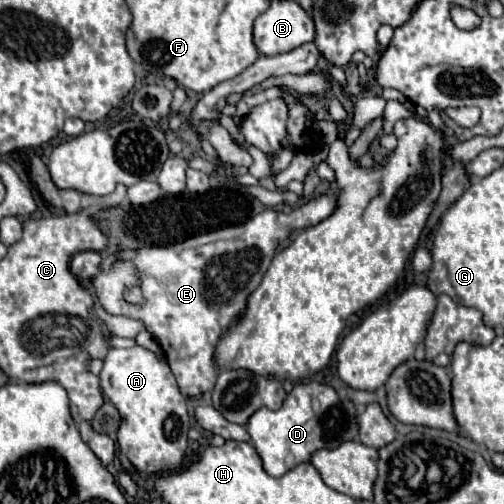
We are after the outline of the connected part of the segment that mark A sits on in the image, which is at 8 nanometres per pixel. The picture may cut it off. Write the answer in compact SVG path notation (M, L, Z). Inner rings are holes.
M141 346L111 348L99 378L105 398L115 404L121 414L117 440L119 450L127 454L131 464L147 474L181 468L189 446L189 412L169 366Z

